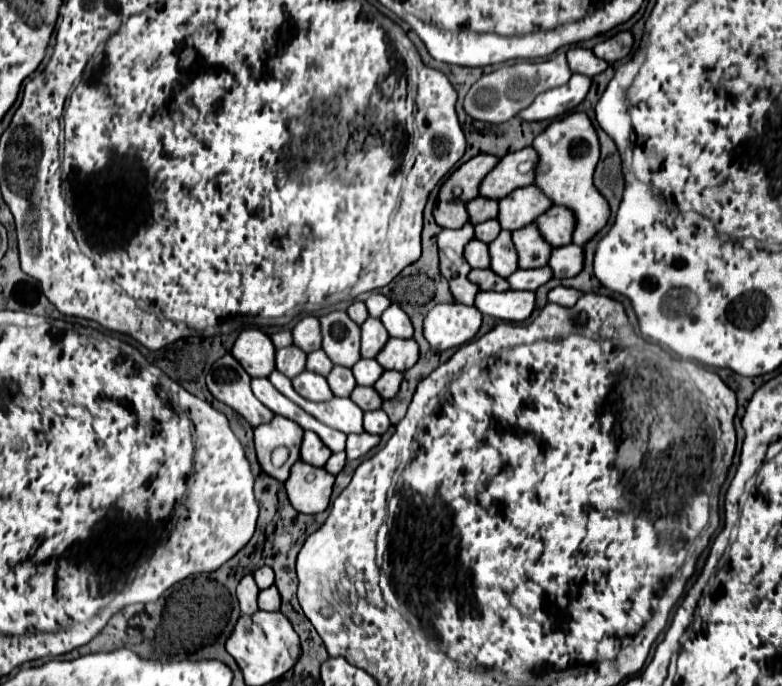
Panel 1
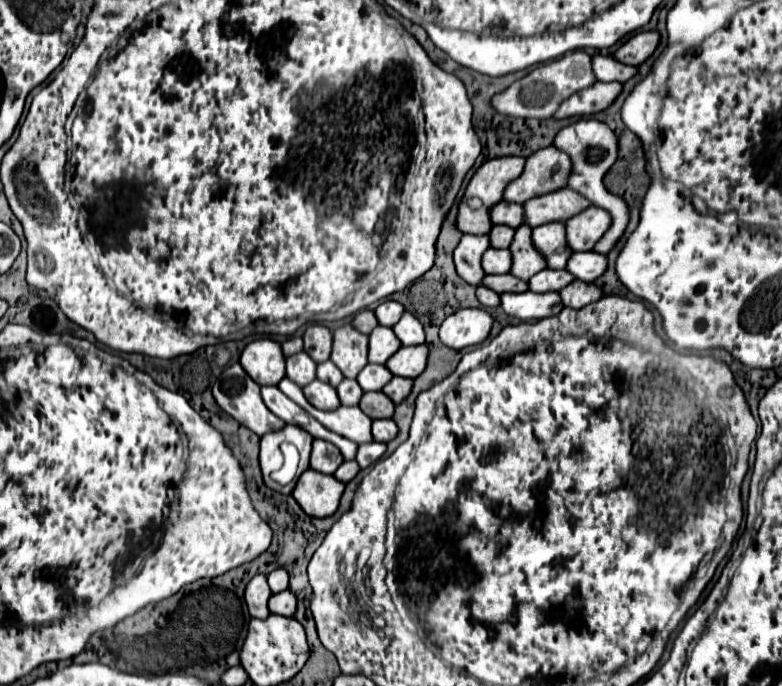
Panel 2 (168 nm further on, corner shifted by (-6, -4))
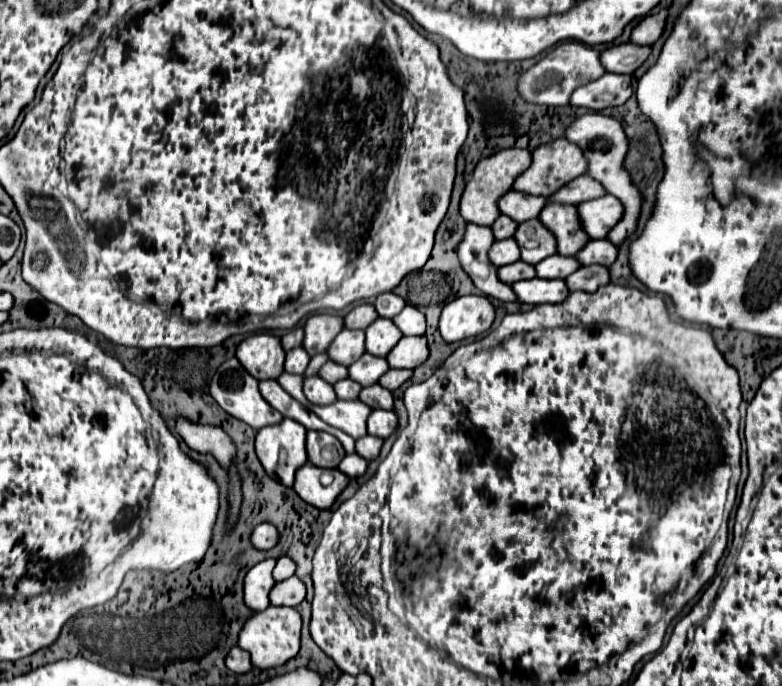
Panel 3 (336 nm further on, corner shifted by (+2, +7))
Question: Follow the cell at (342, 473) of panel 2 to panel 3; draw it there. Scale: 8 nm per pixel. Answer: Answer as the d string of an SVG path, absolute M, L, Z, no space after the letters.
M347 454L337 468L339 468L343 474L347 474L349 478L355 478L355 476L365 474L367 460L363 460L359 454Z

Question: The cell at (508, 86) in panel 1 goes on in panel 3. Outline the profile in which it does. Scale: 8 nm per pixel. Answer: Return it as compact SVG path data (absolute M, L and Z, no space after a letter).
M565 42L555 46L551 52L547 52L535 66L531 66L527 72L523 72L517 80L517 92L525 102L531 104L545 104L545 106L567 106L569 96L575 88L581 84L587 84L589 80L597 80L603 76L605 70L599 64L599 52L583 46L581 42Z

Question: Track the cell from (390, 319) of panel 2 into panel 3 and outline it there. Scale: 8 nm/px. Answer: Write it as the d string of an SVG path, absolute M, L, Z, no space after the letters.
M387 292L377 296L375 300L375 310L379 312L379 316L383 318L393 318L395 314L399 314L405 306L405 300L401 296L397 296L395 292Z

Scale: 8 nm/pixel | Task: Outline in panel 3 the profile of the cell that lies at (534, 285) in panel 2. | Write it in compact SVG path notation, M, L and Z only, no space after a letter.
M553 254L553 256L545 258L545 260L541 260L539 264L535 264L535 272L537 272L539 278L553 280L553 278L567 278L579 266L581 264L575 258L565 258L565 256Z

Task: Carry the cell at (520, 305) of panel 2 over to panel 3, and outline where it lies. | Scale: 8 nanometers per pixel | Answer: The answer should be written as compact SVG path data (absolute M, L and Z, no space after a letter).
M531 278L531 280L519 280L517 284L511 284L511 288L517 294L517 300L525 304L557 304L565 300L569 294L565 280Z

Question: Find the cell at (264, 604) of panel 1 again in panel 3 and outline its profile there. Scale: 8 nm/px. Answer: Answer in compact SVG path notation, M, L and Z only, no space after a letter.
M291 576L285 582L277 582L271 592L269 592L269 600L273 606L297 606L301 604L305 598L305 584Z

